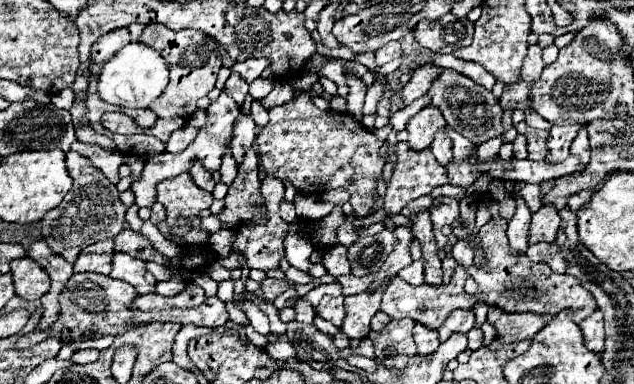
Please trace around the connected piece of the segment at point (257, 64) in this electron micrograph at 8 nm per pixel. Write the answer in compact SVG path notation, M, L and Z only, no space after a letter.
M247 59L245 63L235 63L233 71L237 71L247 83L253 83L269 65L271 65L269 59Z

